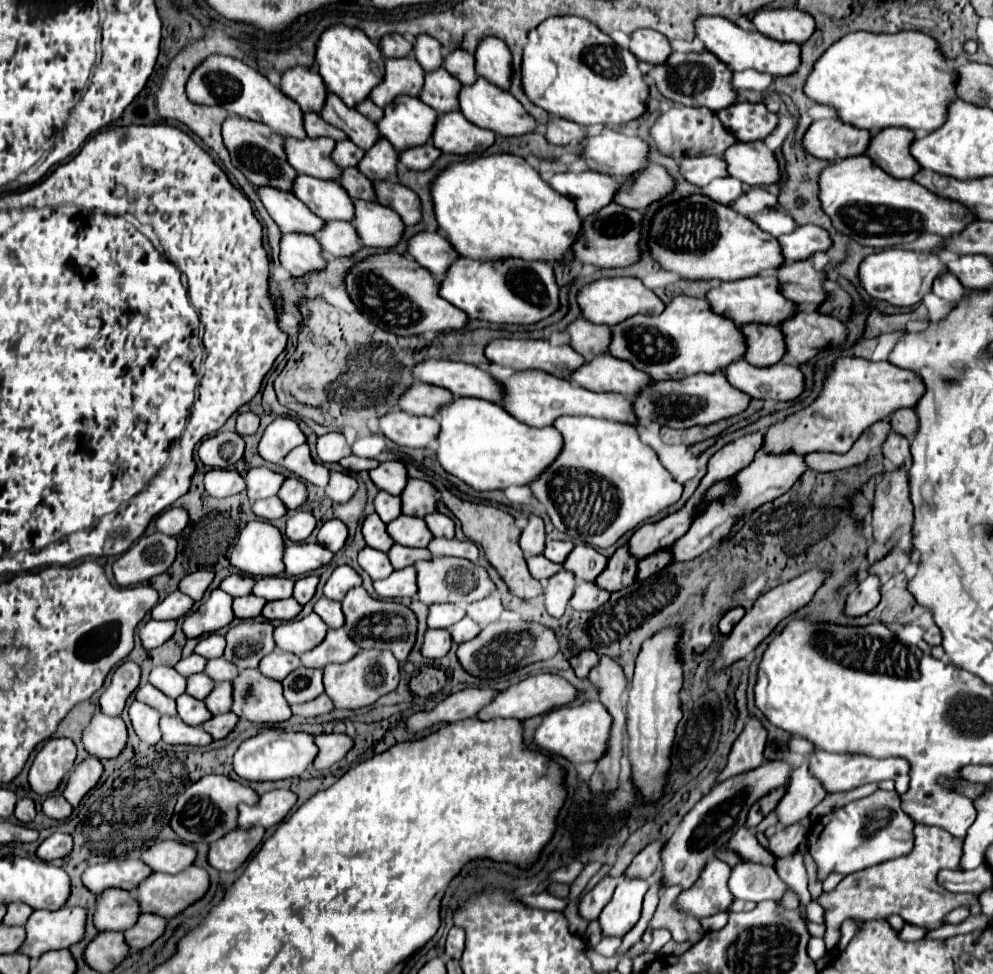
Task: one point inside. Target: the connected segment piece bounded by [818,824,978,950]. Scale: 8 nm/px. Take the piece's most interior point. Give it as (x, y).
(906, 886)

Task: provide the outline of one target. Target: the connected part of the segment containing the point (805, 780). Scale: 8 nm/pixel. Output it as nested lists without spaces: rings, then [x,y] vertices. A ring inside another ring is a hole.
[[[808,758],[800,768],[796,768],[788,780],[788,788],[780,804],[776,806],[776,814],[780,818],[780,826],[790,826],[812,812],[812,808],[826,798],[826,790],[818,778],[814,778],[808,770]]]

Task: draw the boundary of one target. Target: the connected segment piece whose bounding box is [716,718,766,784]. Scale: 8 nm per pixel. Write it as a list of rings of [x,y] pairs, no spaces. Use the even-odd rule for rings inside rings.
[[[750,718],[750,722],[744,726],[742,734],[736,738],[730,754],[728,754],[728,764],[726,768],[718,774],[716,784],[754,770],[762,764],[762,754],[766,748],[766,730],[762,728],[762,724],[756,718]]]

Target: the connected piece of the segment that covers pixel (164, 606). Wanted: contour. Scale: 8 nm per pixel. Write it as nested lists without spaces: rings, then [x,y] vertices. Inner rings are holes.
[[[174,590],[162,602],[158,602],[150,614],[152,614],[152,620],[176,620],[184,616],[192,608],[192,604],[194,600],[190,596],[182,594],[180,590]]]

